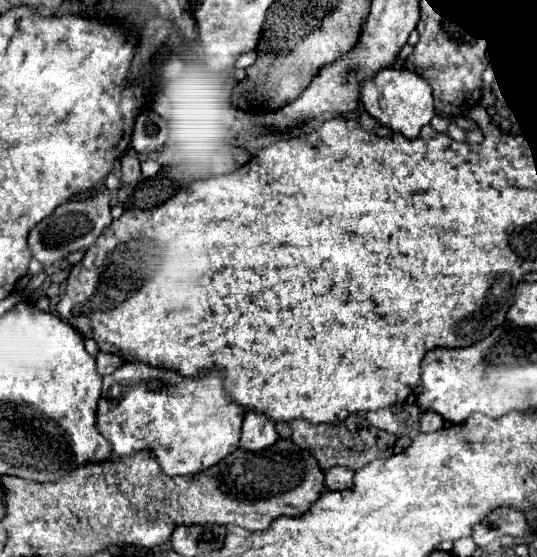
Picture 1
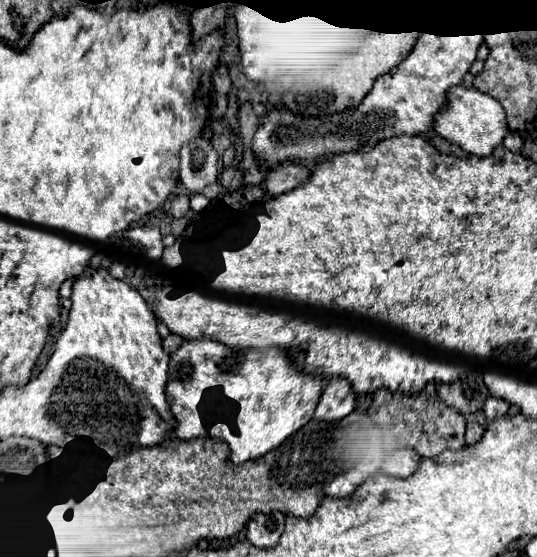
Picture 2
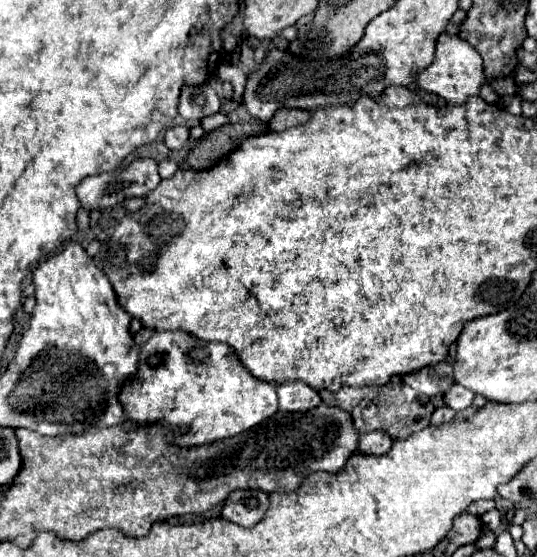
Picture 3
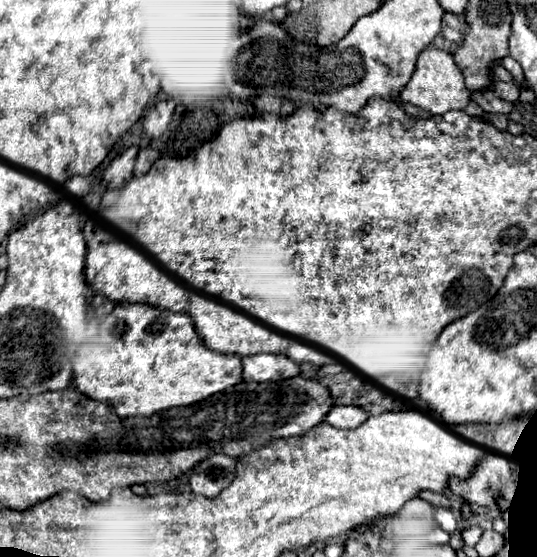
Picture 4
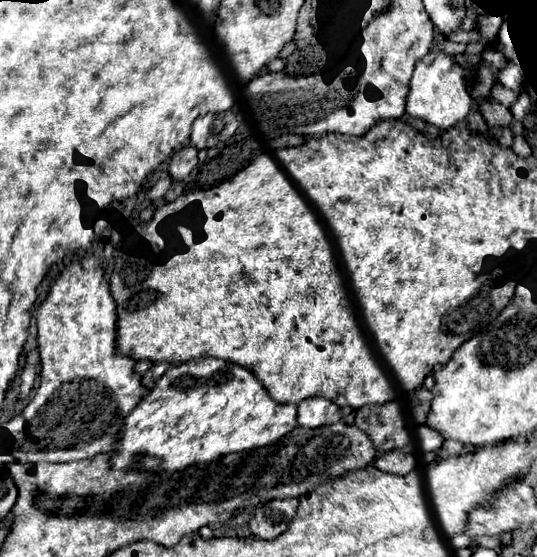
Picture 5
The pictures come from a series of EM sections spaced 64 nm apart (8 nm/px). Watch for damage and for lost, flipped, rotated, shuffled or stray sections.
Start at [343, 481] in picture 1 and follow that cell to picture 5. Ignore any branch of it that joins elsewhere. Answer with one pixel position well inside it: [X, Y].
[395, 463]

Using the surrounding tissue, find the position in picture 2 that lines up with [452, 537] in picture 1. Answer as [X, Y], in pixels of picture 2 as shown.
[530, 534]

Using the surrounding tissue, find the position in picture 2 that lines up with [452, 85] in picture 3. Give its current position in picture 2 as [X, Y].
[477, 139]

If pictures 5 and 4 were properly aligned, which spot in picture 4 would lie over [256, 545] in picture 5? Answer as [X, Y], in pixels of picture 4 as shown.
[196, 504]

